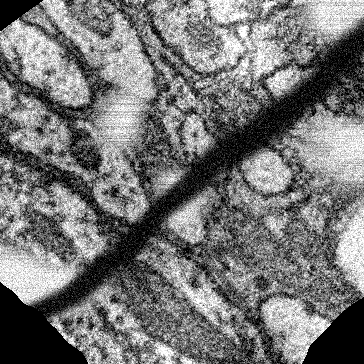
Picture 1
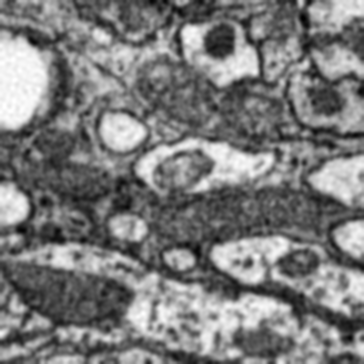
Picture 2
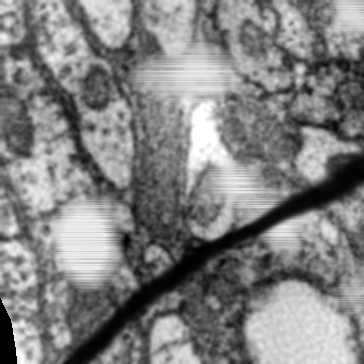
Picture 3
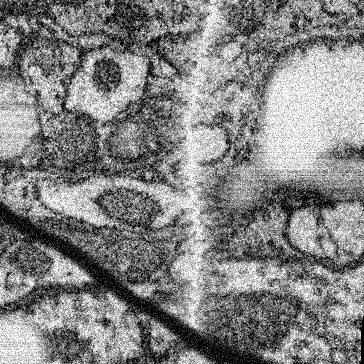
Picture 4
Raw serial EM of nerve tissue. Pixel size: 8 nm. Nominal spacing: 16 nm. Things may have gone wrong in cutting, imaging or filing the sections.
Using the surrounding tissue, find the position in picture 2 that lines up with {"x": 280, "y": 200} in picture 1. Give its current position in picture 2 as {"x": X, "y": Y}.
{"x": 92, "y": 138}

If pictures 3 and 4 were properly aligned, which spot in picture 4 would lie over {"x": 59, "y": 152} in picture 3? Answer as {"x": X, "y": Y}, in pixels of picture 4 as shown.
{"x": 90, "y": 309}

